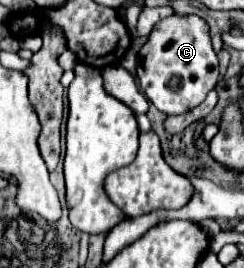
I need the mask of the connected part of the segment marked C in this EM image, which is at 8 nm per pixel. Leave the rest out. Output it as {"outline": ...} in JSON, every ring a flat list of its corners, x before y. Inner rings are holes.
{"outline":[[168,16,160,20,138,54,136,76,146,98,166,116,178,116,202,104,218,82,218,58,202,20,196,16]]}

